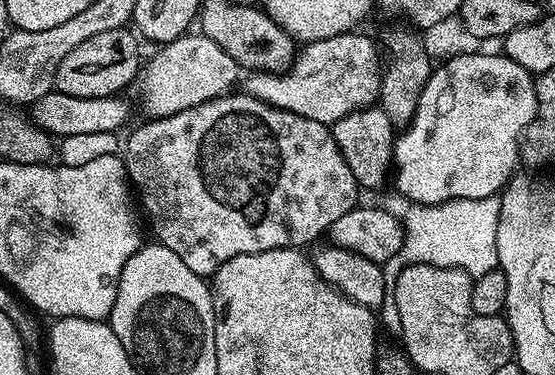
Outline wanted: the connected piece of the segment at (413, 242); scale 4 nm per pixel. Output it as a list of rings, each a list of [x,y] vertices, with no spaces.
[[[457,198],[441,202],[435,206],[419,206],[410,204],[405,207],[406,216],[401,219],[403,228],[403,246],[400,258],[403,263],[418,263],[420,265],[436,265],[444,269],[460,269],[469,274],[472,279],[484,276],[484,272],[498,266],[496,252],[496,228],[500,220],[500,204],[494,204],[492,198]]]

